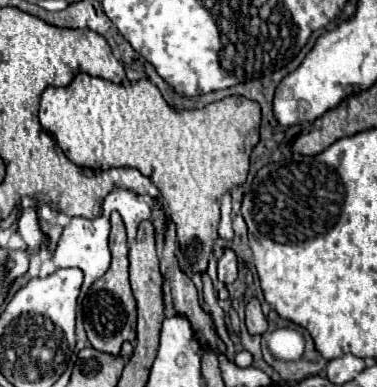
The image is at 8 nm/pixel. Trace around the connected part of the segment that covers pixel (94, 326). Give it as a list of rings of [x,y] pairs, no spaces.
[[[119,212],[111,214],[109,248],[113,254],[111,266],[103,274],[103,278],[99,278],[89,288],[89,294],[83,300],[83,316],[85,316],[85,332],[87,332],[91,346],[99,352],[117,356],[123,342],[135,344],[135,326],[137,326],[137,308],[135,308],[135,298],[131,294],[131,286],[129,286],[129,260],[127,260],[129,248],[127,248],[125,224],[123,224]]]

